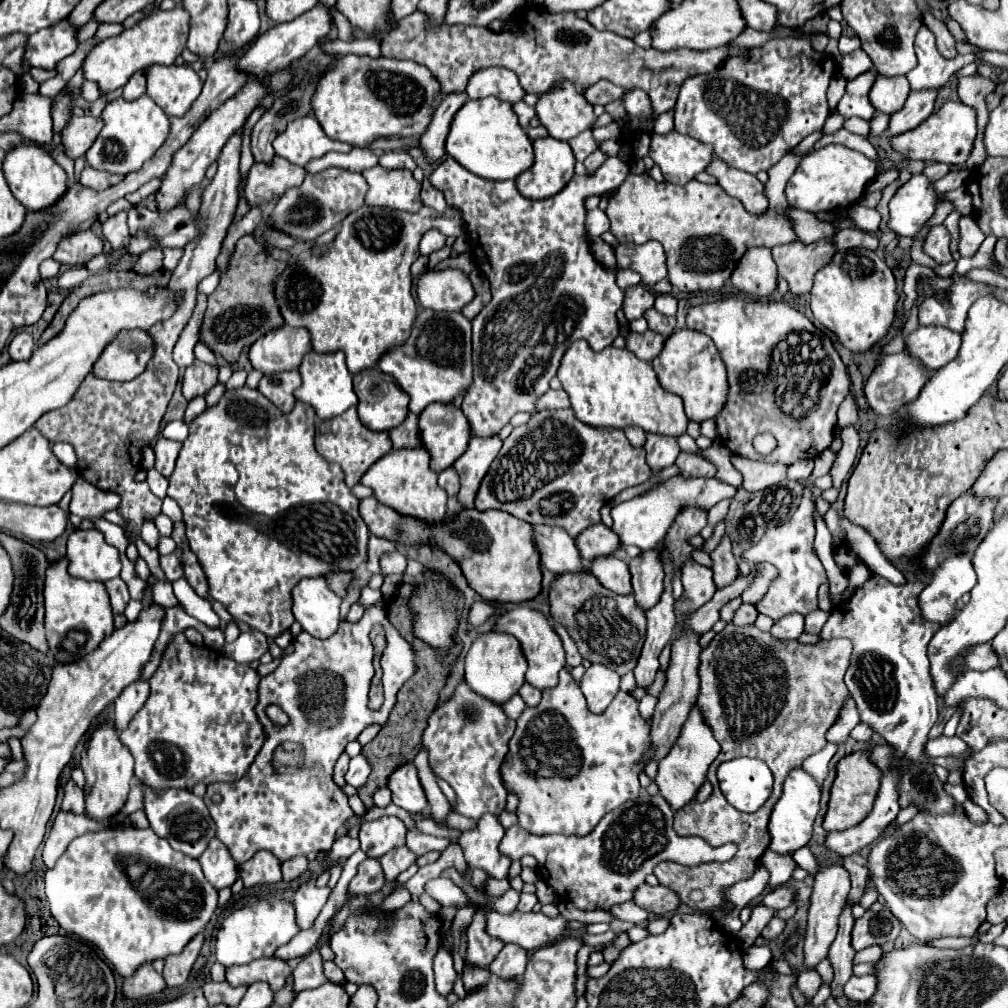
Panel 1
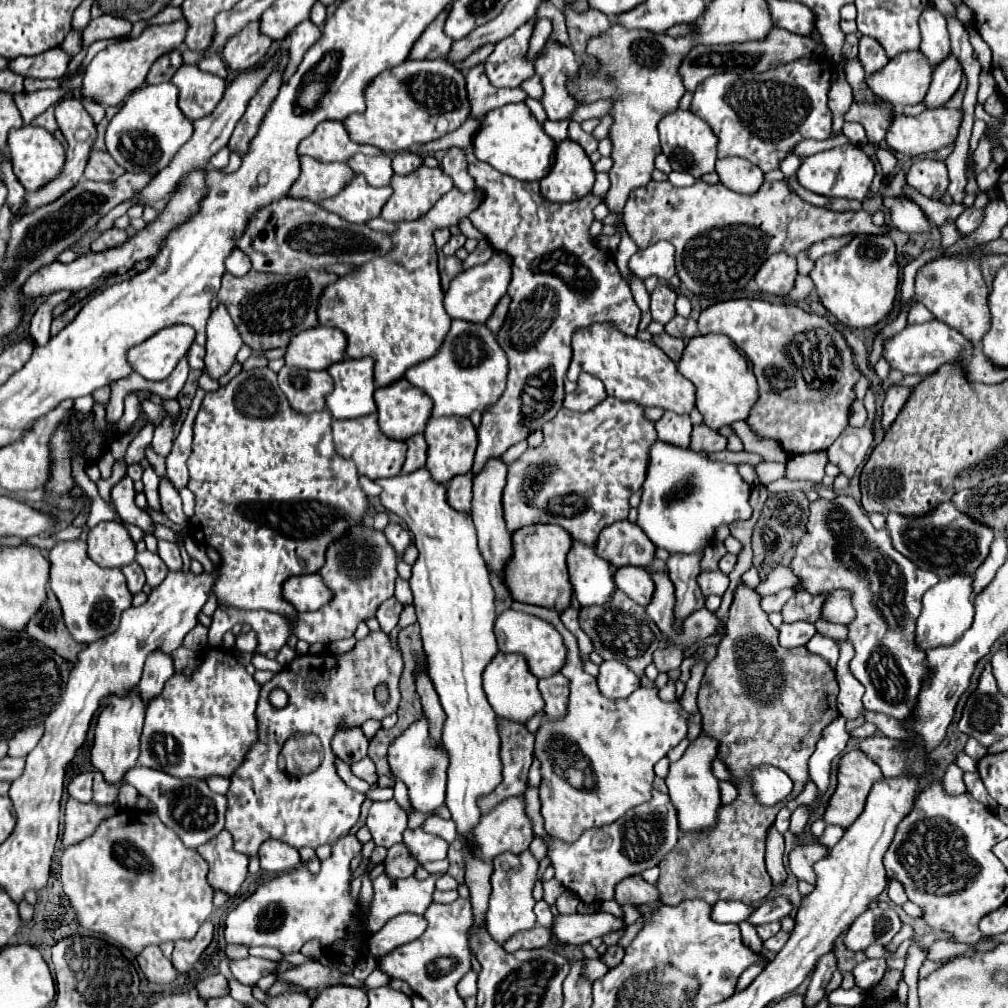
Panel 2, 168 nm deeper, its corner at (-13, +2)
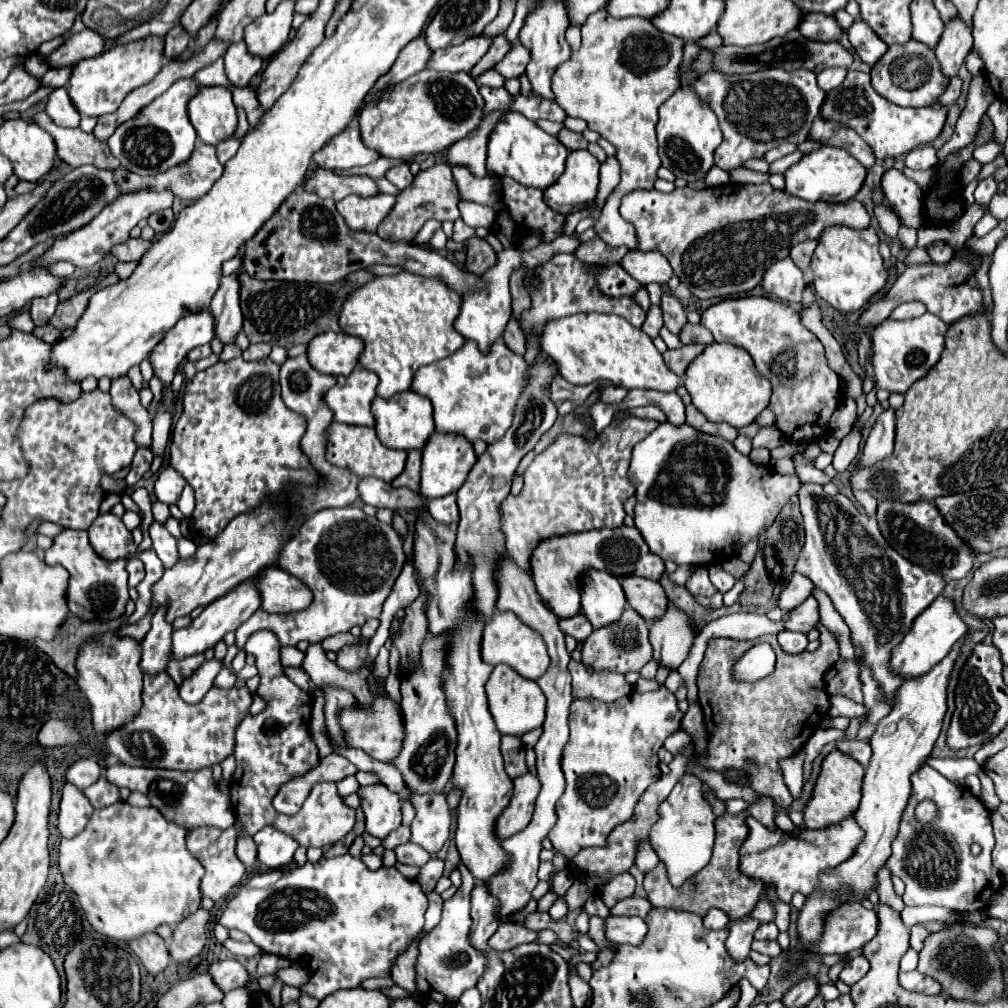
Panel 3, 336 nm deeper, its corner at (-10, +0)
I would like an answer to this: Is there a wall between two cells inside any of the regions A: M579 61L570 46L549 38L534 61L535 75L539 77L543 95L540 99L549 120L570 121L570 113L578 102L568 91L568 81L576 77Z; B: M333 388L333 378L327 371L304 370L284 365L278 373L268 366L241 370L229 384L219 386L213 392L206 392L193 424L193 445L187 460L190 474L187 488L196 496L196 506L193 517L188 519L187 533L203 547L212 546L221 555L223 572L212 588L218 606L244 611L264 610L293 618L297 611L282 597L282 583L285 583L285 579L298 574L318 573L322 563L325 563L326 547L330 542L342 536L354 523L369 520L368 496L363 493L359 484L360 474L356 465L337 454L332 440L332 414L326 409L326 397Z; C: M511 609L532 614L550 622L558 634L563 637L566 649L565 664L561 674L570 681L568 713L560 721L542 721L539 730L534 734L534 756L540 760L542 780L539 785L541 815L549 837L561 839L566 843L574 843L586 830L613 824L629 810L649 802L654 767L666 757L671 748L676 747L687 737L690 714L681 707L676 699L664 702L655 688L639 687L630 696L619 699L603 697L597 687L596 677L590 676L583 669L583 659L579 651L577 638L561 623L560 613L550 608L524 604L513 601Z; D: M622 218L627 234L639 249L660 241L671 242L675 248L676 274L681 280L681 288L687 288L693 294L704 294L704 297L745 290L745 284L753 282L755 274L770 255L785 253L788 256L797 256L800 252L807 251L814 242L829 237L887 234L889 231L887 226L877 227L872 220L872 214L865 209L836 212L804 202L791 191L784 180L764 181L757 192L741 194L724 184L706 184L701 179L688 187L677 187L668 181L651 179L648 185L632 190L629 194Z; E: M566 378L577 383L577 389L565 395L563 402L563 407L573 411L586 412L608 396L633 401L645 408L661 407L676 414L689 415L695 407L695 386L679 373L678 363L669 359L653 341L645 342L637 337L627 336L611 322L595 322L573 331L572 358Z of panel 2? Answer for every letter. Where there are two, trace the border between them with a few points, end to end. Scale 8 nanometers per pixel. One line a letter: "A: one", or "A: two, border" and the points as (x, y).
A: one
B: two, border (278, 373), (278, 386), (288, 403), (296, 411), (304, 414), (326, 409)
C: one
D: one
E: two, border (577, 382), (576, 380), (586, 372), (601, 381), (608, 395)

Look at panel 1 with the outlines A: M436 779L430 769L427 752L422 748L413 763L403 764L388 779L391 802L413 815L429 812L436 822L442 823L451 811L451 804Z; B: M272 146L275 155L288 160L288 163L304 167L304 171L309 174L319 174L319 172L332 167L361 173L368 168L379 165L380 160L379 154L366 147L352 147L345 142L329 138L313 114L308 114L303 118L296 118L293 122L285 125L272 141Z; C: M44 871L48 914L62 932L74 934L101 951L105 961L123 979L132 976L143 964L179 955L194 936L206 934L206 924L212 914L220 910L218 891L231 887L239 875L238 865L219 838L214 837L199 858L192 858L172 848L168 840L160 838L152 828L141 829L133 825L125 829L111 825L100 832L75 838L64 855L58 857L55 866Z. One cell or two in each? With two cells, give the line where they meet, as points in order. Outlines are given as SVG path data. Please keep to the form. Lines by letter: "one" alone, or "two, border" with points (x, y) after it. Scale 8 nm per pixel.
A: two, border (413, 763), (426, 798), (428, 811)
B: two, border (353, 147), (344, 152), (328, 151), (319, 157), (310, 159), (302, 166)
C: two, border (197, 858), (203, 875), (218, 890)

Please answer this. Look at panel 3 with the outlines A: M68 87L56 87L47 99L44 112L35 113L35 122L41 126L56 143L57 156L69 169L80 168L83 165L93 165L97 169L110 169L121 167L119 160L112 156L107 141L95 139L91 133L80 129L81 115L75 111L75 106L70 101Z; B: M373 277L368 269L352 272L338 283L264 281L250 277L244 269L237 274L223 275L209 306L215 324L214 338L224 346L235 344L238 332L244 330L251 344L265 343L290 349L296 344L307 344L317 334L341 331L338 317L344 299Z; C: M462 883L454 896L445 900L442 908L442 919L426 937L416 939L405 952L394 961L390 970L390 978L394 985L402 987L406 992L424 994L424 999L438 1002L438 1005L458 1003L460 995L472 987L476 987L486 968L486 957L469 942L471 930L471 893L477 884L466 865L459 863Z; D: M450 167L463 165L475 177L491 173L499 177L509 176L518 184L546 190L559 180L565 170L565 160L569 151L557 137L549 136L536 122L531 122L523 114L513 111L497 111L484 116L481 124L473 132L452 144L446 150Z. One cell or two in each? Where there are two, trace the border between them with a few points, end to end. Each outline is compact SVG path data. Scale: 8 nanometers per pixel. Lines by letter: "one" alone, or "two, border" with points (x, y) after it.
A: two, border (45, 110), (45, 113), (57, 125), (78, 127)
B: two, border (237, 274), (237, 281), (240, 284), (238, 302), (242, 317), (242, 329)
C: two, border (421, 939), (417, 944), (417, 958), (413, 966), (416, 993)
D: two, border (503, 112), (488, 134), (485, 160), (485, 167), (488, 173)

